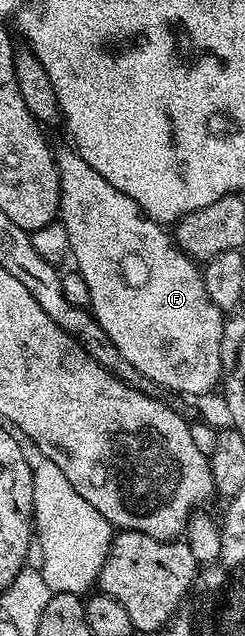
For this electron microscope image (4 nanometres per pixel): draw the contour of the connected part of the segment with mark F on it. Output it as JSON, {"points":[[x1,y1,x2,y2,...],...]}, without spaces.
{"points":[[67,147,57,148,54,155,54,163,57,167,59,179,60,223,67,229,68,251,71,256,74,254,73,266,84,277,84,282,88,284,89,310,92,312,94,319,100,325,100,329,104,329,104,333,112,341,112,345,116,345,119,353,137,369,143,380,151,379,152,382,159,383,160,386,167,387,170,391,183,391,186,395,208,394,217,383,219,386,224,375,224,367,222,371,223,312,216,304,211,303,202,284,202,271,199,268,194,268,197,267,195,260,191,259,189,255,185,255,176,246,163,224,143,215,139,207,135,206,127,195,117,191,108,181,104,181,104,177,100,177,100,173,96,173,96,169,92,169,92,165,88,165,88,161,84,161,84,157,80,157,77,150]]}

